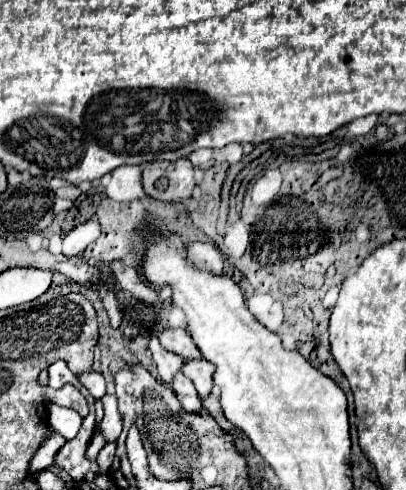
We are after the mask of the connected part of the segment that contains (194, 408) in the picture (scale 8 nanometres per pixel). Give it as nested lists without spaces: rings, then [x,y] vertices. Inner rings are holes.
[[[183,374],[177,376],[177,380],[173,380],[173,390],[177,394],[177,400],[181,402],[181,406],[187,410],[187,412],[199,412],[203,408],[201,404],[201,398],[193,386],[193,382],[189,378],[185,378]]]

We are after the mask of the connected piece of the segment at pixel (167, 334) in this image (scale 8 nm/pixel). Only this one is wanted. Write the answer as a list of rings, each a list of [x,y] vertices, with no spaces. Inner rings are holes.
[[[169,328],[169,330],[161,332],[159,340],[161,340],[161,346],[165,350],[169,350],[173,354],[179,354],[185,360],[199,360],[201,358],[199,348],[195,346],[195,342],[189,336],[189,332],[183,330],[183,328],[175,328],[175,330]]]

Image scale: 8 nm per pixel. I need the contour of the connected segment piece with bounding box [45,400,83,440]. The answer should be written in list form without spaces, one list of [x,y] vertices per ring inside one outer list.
[[[47,400],[45,406],[47,406],[47,412],[49,412],[49,424],[51,424],[57,432],[61,432],[67,440],[71,440],[71,438],[77,434],[77,430],[81,428],[83,418],[81,418],[75,410],[61,408],[61,406],[53,404],[51,400]]]

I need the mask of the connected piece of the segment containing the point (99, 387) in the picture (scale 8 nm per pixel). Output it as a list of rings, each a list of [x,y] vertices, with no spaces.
[[[87,372],[87,374],[81,374],[79,380],[81,380],[81,384],[91,392],[93,398],[101,398],[101,396],[105,394],[103,374],[99,374],[99,372]]]

